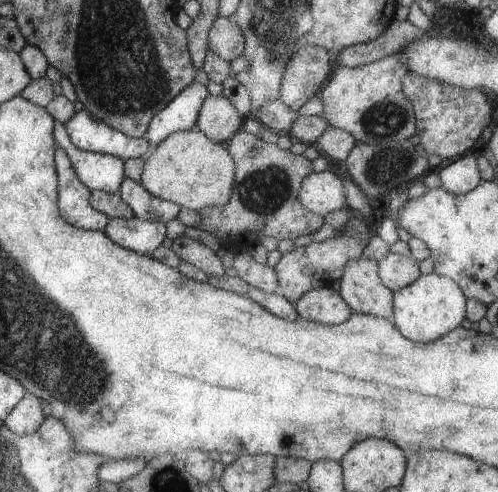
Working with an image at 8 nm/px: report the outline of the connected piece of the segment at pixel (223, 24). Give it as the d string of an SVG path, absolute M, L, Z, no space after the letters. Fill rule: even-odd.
M215 18L206 38L208 48L230 63L244 54L244 38L237 24L229 18Z

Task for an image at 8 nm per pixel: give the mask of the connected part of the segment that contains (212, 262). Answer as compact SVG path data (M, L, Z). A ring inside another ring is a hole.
M179 235L171 241L171 250L181 261L188 262L211 276L223 276L224 267L221 260L207 246L199 241Z

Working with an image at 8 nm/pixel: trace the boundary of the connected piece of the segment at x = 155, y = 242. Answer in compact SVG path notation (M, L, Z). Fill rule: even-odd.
M135 216L128 219L110 218L103 232L111 242L125 250L150 254L166 237L166 223L141 220Z

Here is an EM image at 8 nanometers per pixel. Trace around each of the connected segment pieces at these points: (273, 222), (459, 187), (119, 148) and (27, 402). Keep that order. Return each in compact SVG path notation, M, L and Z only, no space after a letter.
M237 130L230 136L227 144L228 153L234 162L234 181L229 200L223 207L206 206L200 208L201 223L199 229L210 232L217 238L221 247L237 251L260 242L264 236L272 236L275 240L289 238L294 240L298 236L310 235L317 231L324 220L321 215L309 212L298 199L298 190L305 175L312 172L311 161L303 155L296 155L289 149L279 149L275 143L267 143L243 130Z
M469 153L460 157L437 171L440 186L456 195L473 190L482 180L476 165L476 155Z
M79 106L73 113L73 116L62 125L65 127L66 133L73 146L76 146L82 151L113 155L114 157L120 158L122 161L125 159L140 158L147 152L147 148L149 148L150 144L149 141L143 138L134 139L111 128L108 124L97 120L87 109L83 109Z
M26 392L25 396L7 413L3 423L16 435L30 435L40 427L43 419L41 399Z

